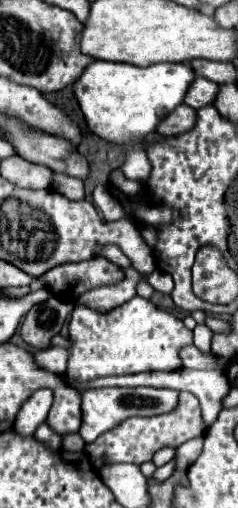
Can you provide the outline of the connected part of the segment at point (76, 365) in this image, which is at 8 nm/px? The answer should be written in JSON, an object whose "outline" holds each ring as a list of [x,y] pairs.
{"outline":[[[132,297],[110,313],[98,313],[76,305],[70,319],[72,349],[66,375],[76,381],[92,381],[106,375],[134,375],[142,371],[174,371],[180,369],[178,351],[192,343],[192,331],[168,311],[158,309],[142,297]]]}

